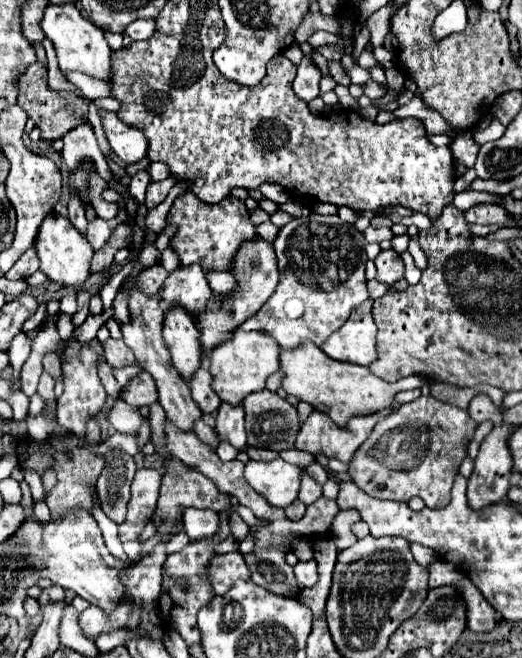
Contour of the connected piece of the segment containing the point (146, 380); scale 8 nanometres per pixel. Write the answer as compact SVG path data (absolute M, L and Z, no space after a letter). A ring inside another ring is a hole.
M141 373L135 381L129 383L127 389L119 391L119 397L123 401L127 401L133 407L143 407L143 405L151 405L157 401L157 389L155 389L155 381L151 379L149 373Z

